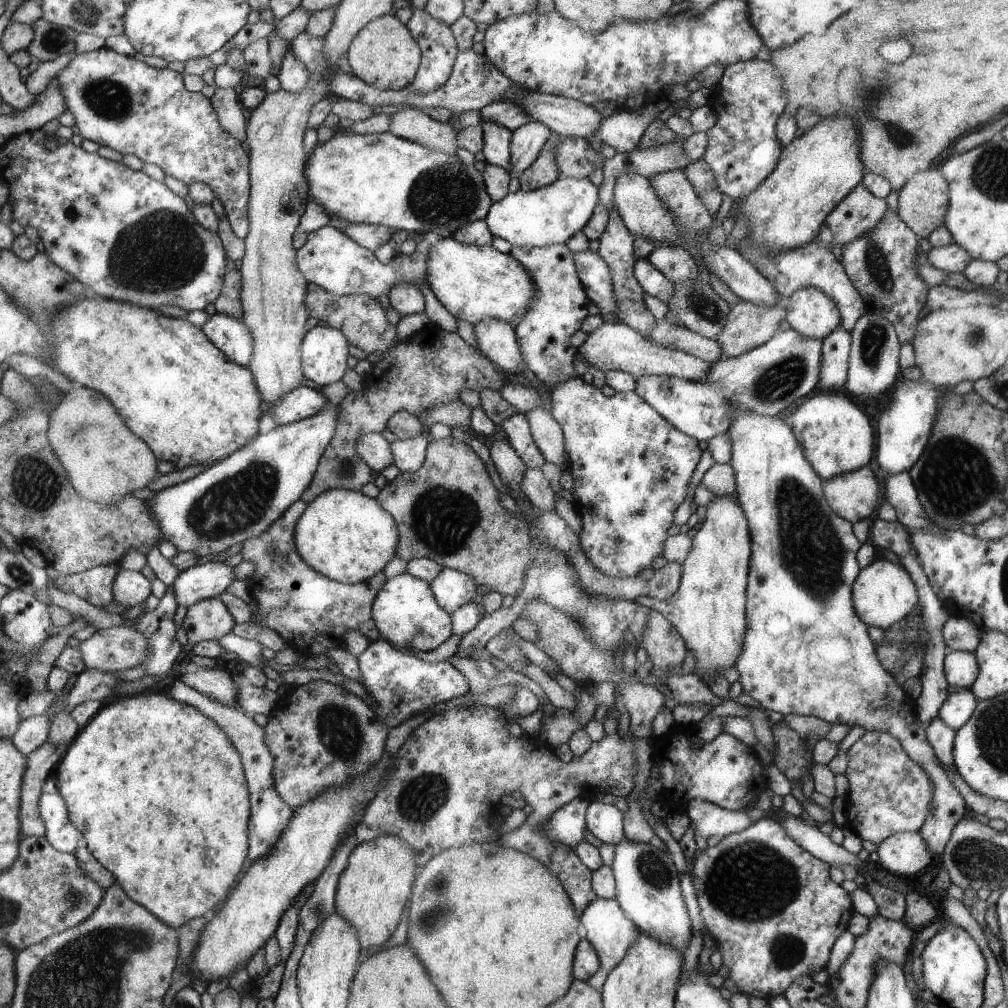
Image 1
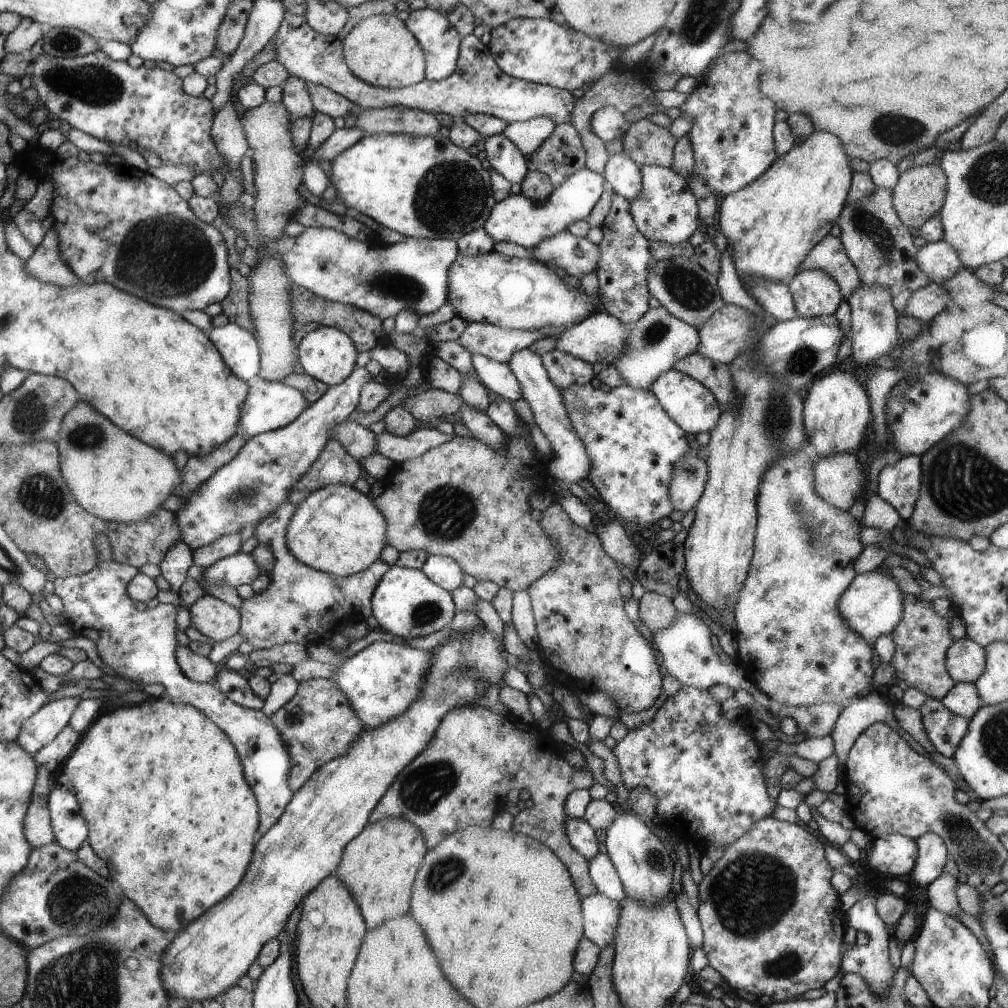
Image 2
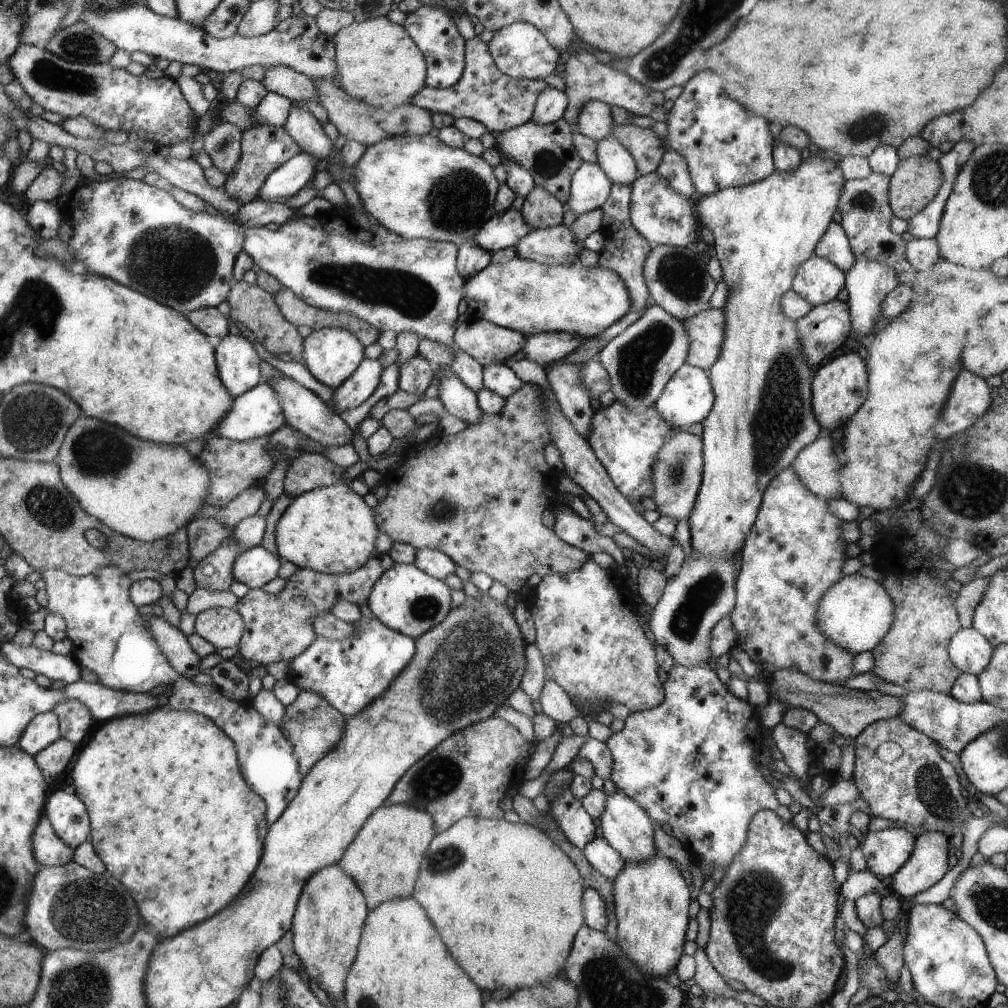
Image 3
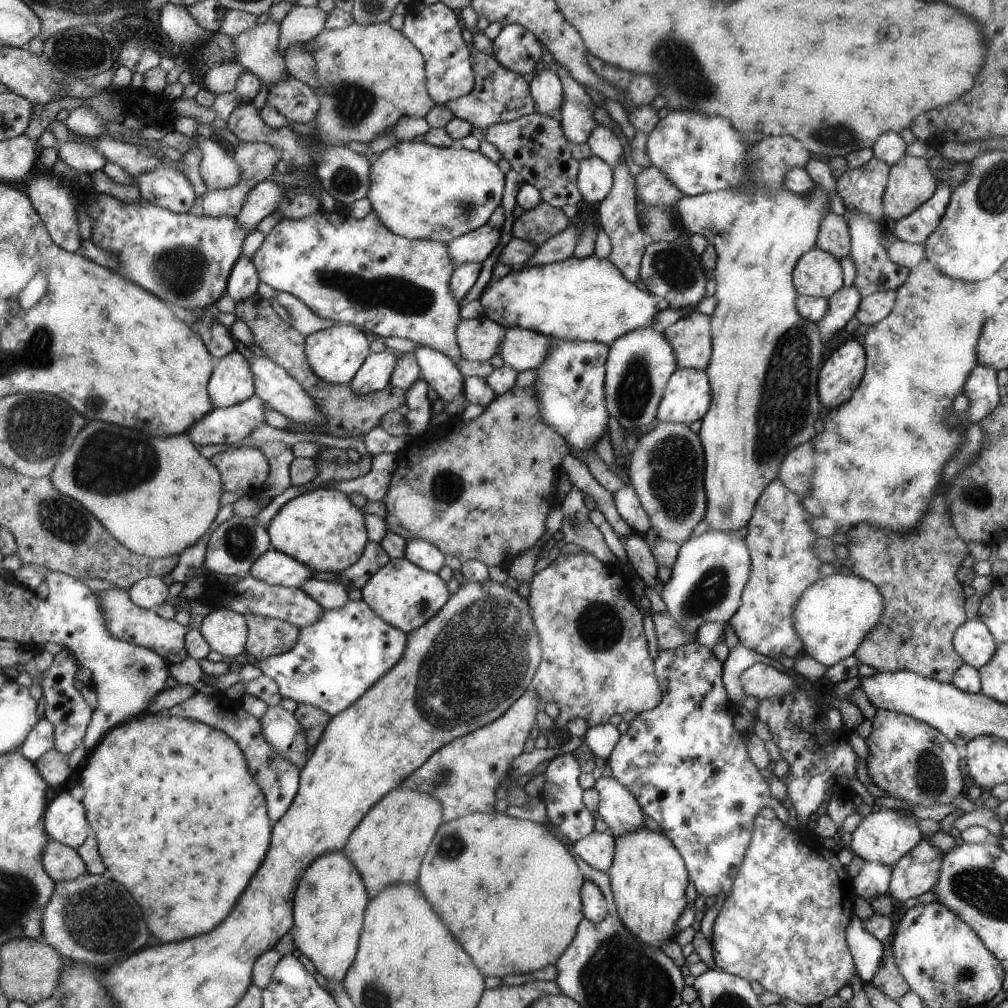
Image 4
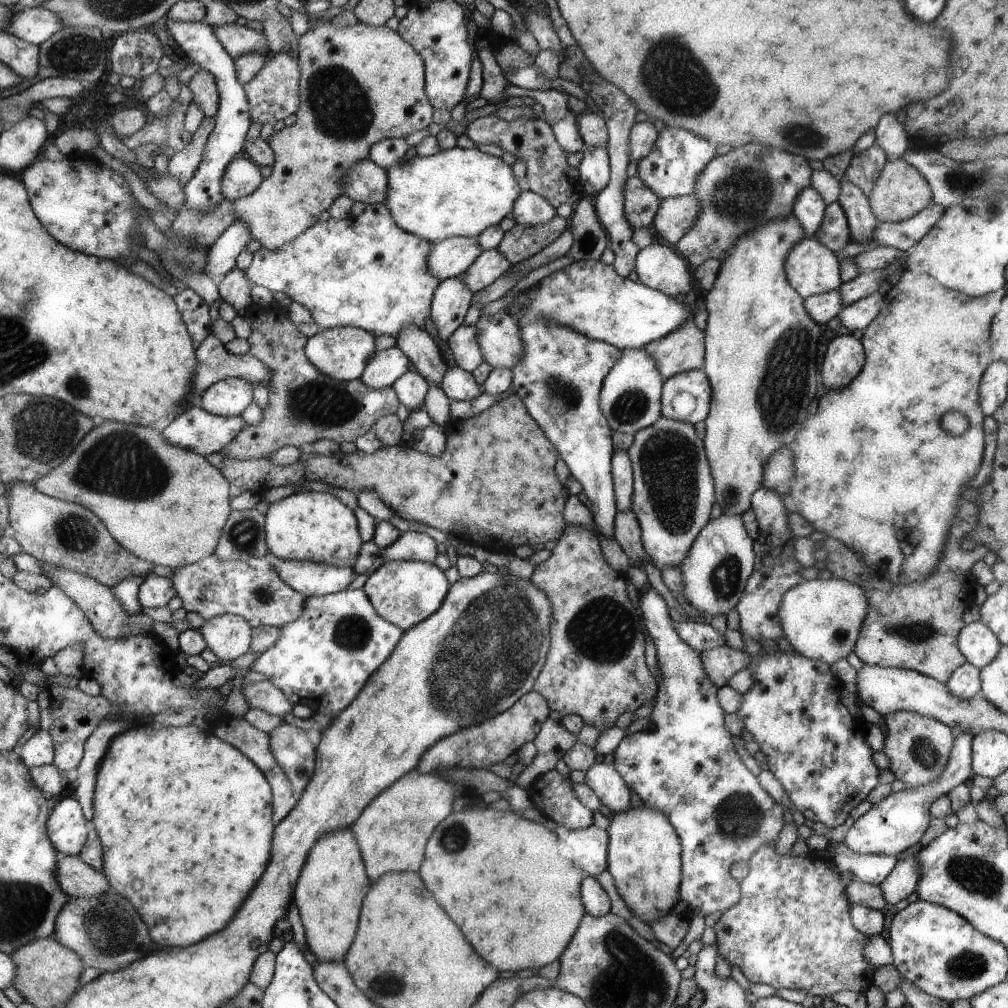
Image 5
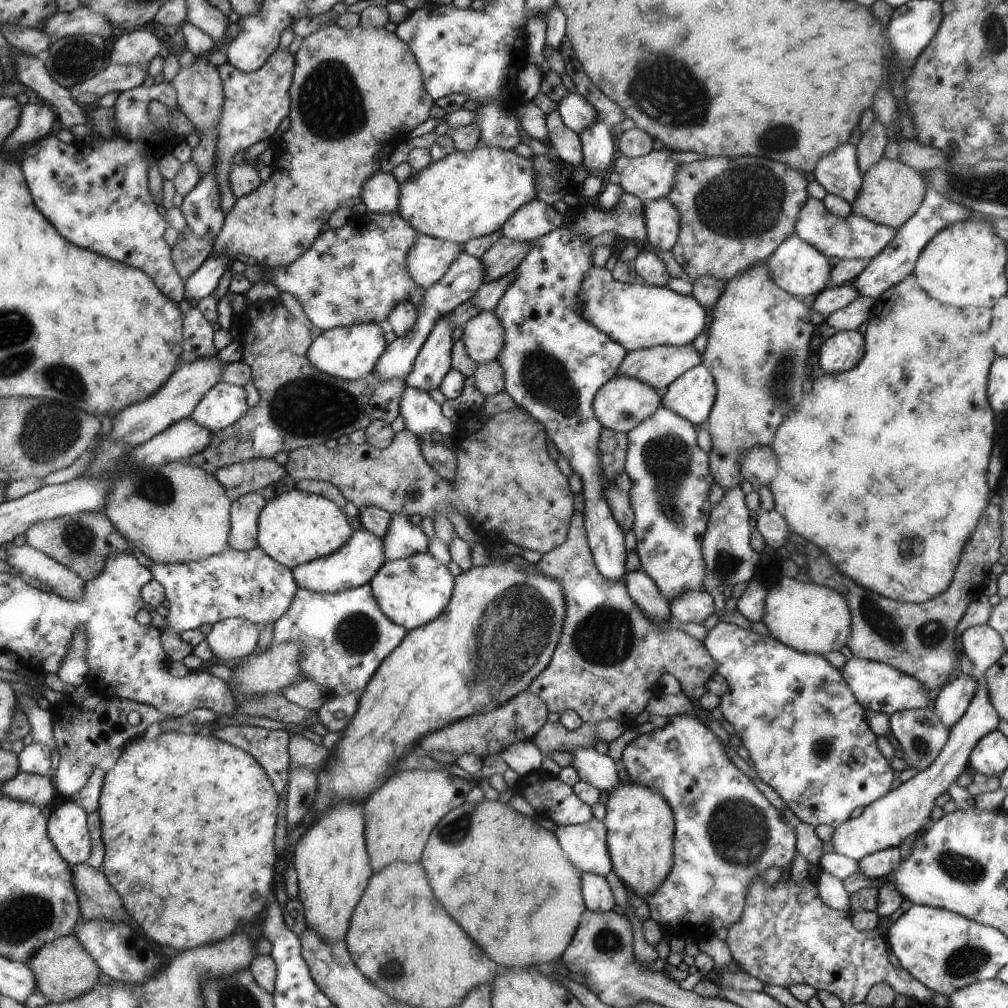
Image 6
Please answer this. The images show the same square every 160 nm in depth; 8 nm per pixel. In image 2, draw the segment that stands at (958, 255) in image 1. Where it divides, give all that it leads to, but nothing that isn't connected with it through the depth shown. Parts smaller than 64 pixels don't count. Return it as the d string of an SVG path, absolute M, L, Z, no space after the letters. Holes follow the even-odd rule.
M943 240L926 243L918 248L917 261L927 278L938 285L942 285L944 281L963 268L956 250Z

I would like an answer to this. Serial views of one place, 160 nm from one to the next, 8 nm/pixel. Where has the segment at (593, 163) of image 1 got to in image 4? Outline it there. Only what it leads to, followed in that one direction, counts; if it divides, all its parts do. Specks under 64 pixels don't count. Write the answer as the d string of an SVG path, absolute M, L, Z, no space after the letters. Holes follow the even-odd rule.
M531 113L504 123L495 123L485 131L485 141L491 143L509 162L525 183L531 184L541 193L541 200L561 209L565 204L577 204L582 196L576 185L578 162L572 157L560 122L539 113Z

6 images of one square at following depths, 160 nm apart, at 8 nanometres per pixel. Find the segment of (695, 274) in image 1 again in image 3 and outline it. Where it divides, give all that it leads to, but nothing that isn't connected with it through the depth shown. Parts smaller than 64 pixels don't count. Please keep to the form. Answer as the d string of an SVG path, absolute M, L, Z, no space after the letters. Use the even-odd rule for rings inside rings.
M655 171L638 175L630 184L630 221L641 236L656 245L687 247L699 239L692 198L680 195Z

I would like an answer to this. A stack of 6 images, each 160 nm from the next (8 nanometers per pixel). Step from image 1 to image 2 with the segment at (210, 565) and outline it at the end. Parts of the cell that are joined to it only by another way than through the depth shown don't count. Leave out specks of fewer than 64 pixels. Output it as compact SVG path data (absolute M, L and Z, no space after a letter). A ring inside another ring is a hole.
M237 553L230 557L218 560L215 564L206 568L206 580L215 585L229 585L239 588L241 584L251 584L257 576L259 576L259 568L255 564L255 560L251 558L250 554Z

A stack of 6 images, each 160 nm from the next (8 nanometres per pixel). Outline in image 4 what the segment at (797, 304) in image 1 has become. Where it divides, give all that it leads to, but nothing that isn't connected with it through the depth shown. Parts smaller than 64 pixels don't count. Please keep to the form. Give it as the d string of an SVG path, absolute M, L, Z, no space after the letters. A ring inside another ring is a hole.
M814 246L799 258L793 283L799 295L827 300L842 287L841 266L834 256Z

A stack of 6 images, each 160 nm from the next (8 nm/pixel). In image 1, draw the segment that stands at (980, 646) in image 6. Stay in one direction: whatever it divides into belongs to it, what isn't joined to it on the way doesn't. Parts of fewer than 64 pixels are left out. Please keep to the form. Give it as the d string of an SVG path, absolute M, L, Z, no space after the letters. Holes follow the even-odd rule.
M950 651L944 656L942 671L948 684L969 688L977 678L979 665L976 656L967 651Z

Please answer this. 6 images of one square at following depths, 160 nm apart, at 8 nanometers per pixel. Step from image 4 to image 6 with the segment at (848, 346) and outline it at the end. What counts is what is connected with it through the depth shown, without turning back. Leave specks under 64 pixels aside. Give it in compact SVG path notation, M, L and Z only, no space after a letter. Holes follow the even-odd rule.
M862 330L838 331L818 350L818 365L825 373L842 373L853 368L865 354Z

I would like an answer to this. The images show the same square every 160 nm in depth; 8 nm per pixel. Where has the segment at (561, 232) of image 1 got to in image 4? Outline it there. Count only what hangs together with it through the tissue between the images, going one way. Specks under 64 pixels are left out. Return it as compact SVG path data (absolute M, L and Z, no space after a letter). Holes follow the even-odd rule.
M591 155L578 162L576 185L583 202L597 204L606 198L613 186L613 170L605 161ZM489 223L474 231L446 242L452 264L456 267L466 262L481 263L499 242L500 229L491 228Z

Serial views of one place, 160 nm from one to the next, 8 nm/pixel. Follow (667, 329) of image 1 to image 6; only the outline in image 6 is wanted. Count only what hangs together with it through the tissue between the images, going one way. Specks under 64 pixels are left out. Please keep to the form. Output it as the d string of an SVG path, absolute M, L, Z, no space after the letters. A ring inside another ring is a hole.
M611 377L594 395L593 409L599 424L606 429L626 434L660 406L660 394L653 387L629 377Z

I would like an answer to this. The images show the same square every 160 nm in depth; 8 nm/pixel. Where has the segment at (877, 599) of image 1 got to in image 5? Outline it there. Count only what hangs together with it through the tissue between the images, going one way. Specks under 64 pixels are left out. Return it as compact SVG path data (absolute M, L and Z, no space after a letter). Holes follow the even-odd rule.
M838 578L806 580L790 588L782 596L778 606L778 617L781 621L784 637L793 647L793 652L807 659L821 661L823 664L832 665L834 662L846 658L854 650L854 644L861 634L862 624L869 614L869 601L865 589L850 581Z

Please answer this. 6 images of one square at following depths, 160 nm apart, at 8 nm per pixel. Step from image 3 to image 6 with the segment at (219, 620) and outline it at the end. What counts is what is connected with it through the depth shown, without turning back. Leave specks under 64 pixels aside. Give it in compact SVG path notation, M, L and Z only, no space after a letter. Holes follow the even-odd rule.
M229 617L212 625L207 642L215 657L234 661L258 648L261 631L261 626L246 618Z

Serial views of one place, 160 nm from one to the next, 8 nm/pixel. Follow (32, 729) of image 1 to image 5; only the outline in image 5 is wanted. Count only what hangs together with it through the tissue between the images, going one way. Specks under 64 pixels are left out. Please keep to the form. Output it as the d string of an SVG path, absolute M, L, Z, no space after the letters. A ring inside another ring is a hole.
M39 728L22 746L20 755L29 768L53 763L56 757L56 744L51 732Z

